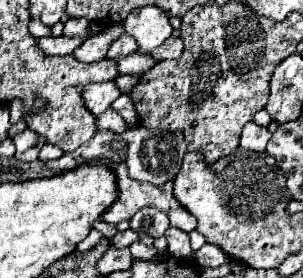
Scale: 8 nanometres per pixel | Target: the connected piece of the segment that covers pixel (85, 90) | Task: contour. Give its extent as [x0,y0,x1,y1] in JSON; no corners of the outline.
[80,81,120,115]

